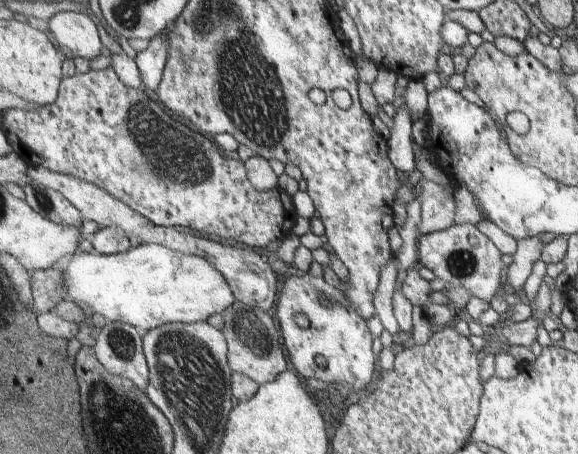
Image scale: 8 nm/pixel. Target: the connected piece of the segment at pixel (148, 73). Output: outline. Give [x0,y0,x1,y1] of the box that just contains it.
[135,28,170,91]

